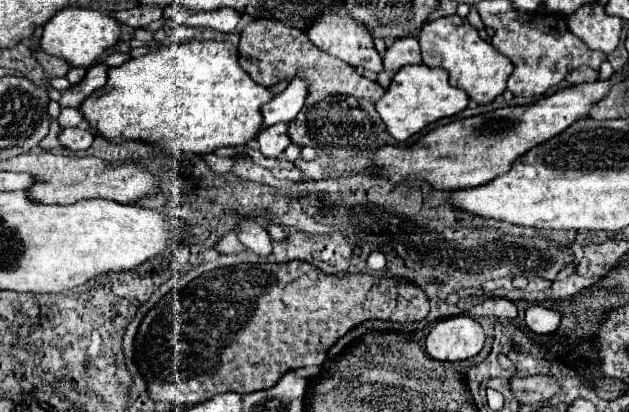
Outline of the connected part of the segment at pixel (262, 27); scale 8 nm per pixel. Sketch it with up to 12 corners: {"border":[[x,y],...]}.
{"border":[[257,18],[239,38],[253,80],[293,74],[287,134],[355,160],[385,130],[385,94],[305,32]]}

